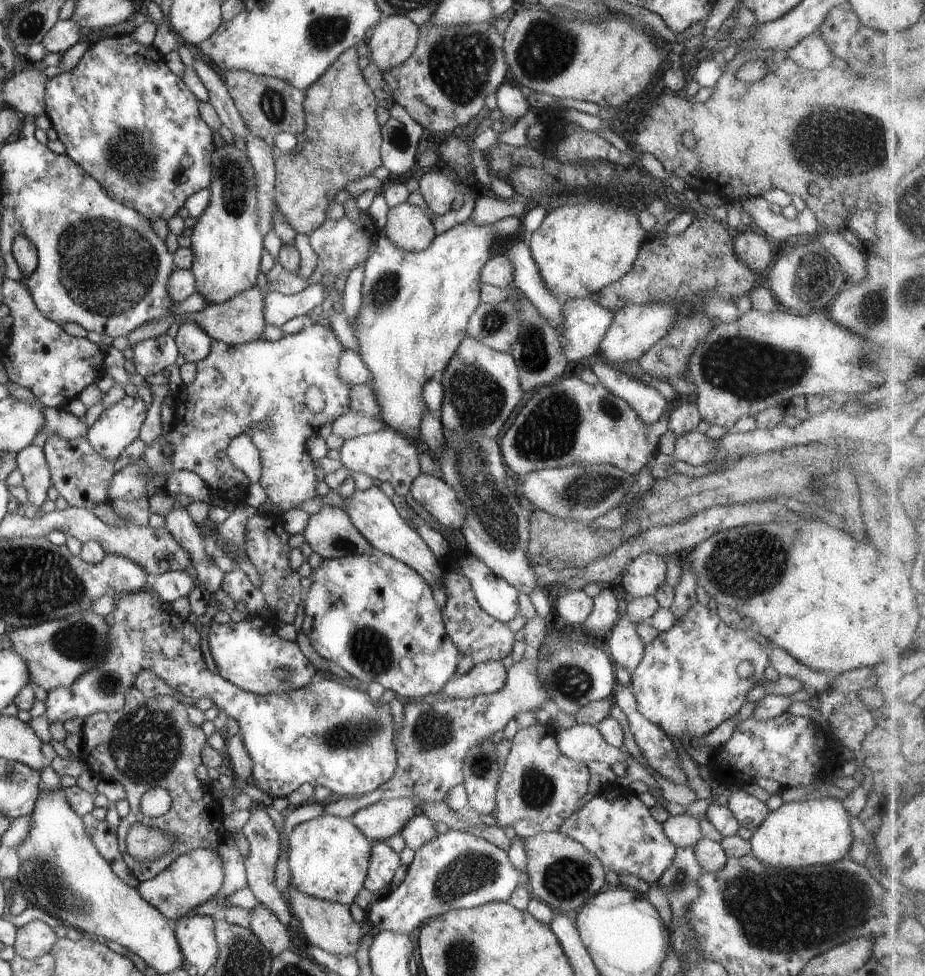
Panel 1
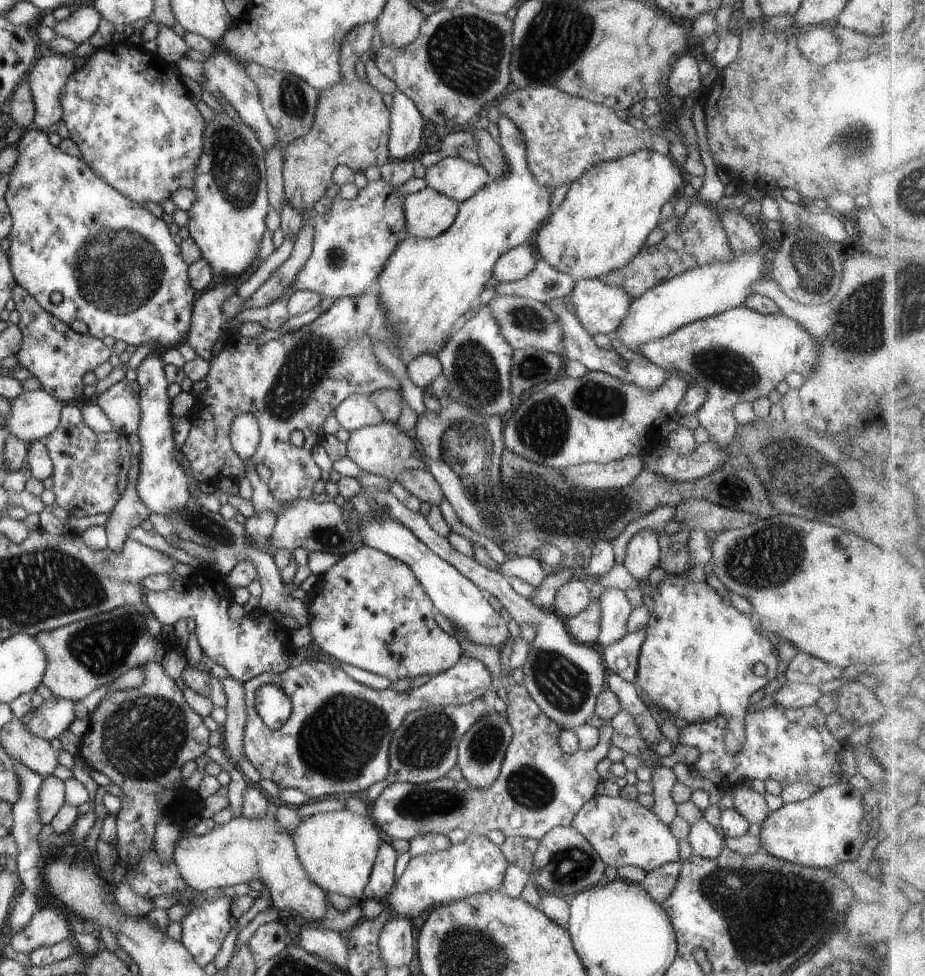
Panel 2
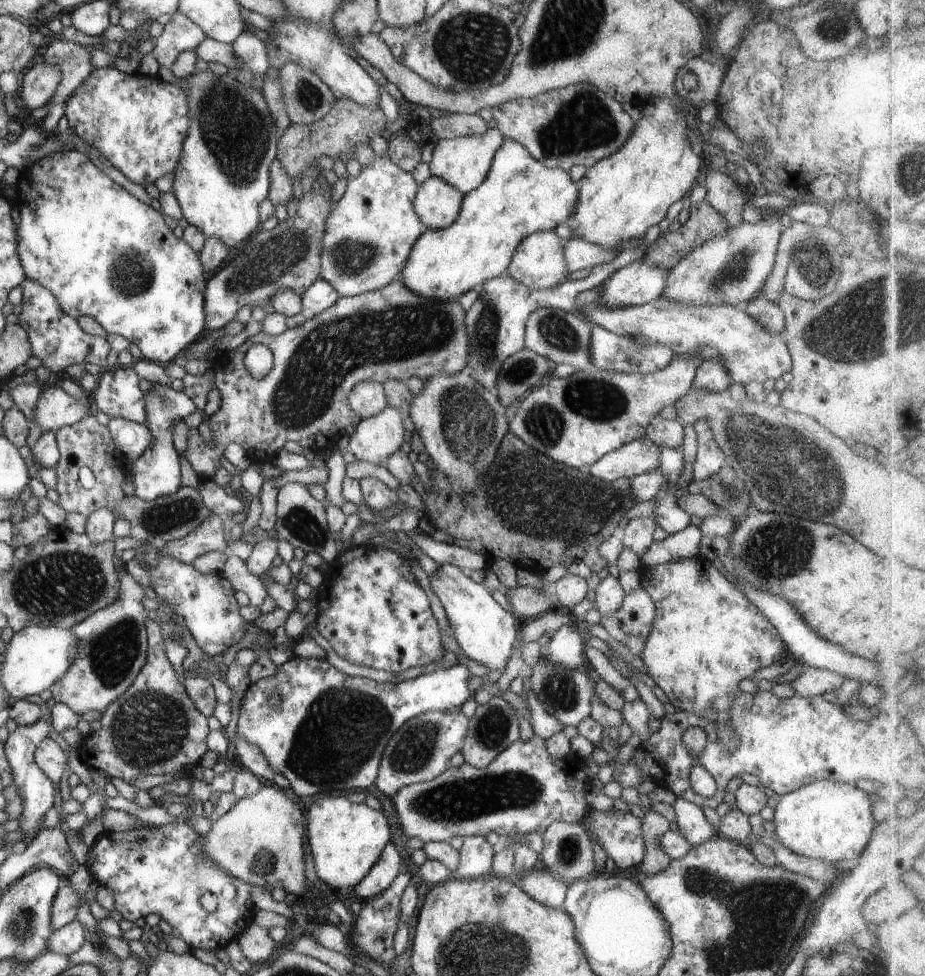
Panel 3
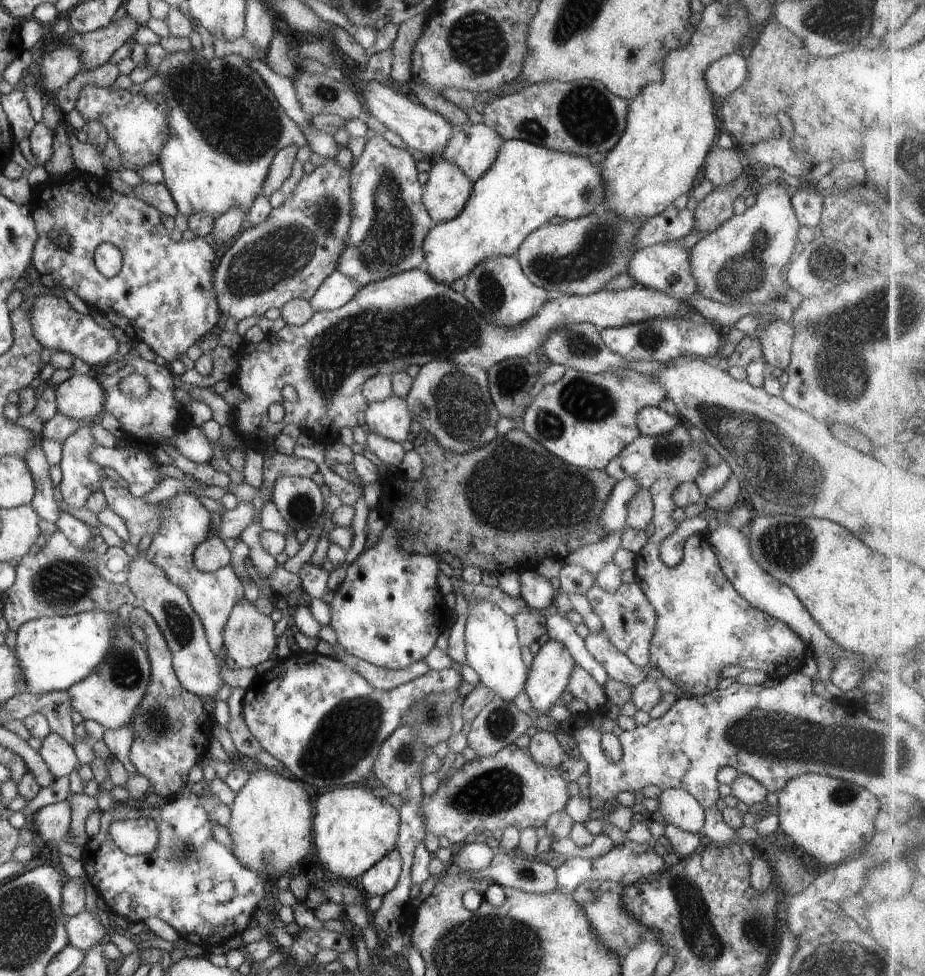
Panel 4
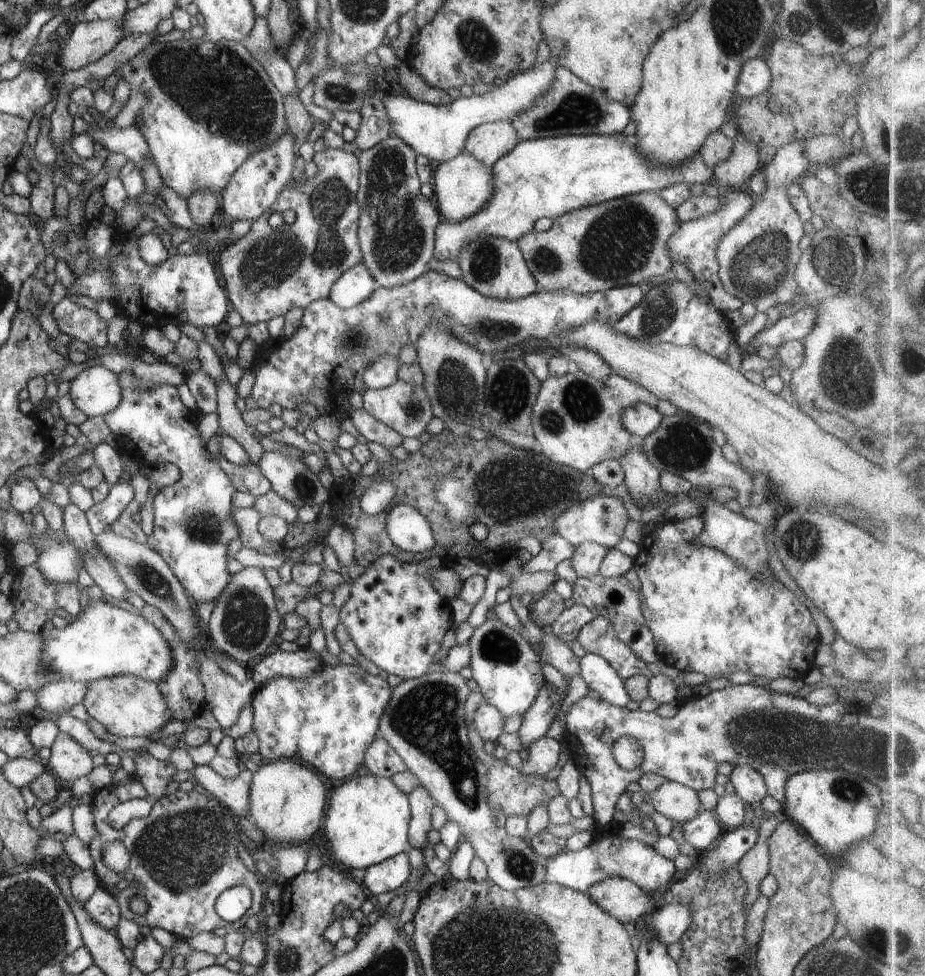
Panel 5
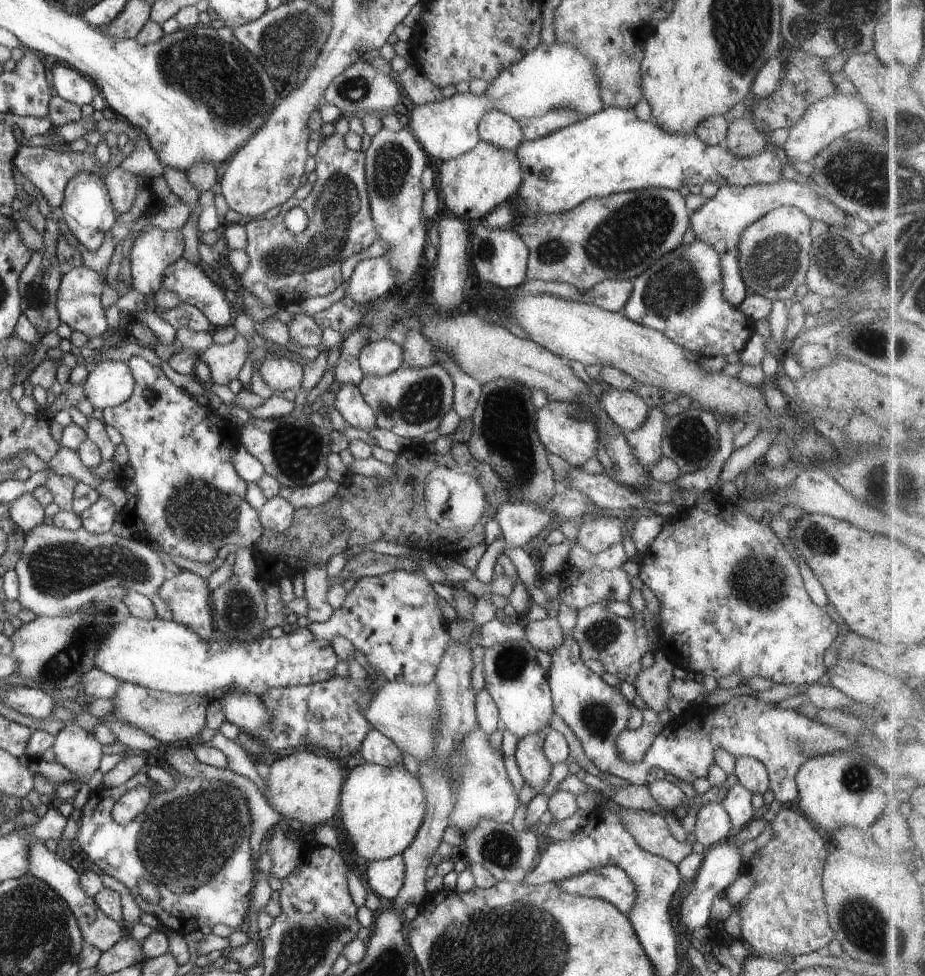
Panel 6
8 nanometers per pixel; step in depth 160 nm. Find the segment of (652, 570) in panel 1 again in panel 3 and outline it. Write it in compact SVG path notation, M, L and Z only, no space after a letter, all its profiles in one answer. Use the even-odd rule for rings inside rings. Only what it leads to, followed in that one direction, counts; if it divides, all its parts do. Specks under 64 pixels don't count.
M635 517L630 519L626 528L620 531L623 548L630 548L641 560L642 555L654 543L656 532L655 520L651 517Z

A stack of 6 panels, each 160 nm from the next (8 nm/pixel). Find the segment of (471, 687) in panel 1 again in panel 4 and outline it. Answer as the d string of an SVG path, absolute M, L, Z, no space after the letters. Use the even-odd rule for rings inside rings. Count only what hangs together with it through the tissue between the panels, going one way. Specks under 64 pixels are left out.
M305 650L293 651L289 657L280 659L277 666L274 665L263 673L256 673L249 686L245 688L245 693L242 697L242 718L247 724L249 731L261 744L261 747L266 750L268 754L272 754L276 760L282 762L284 772L288 779L302 781L303 783L307 782L308 784L312 784L312 786L316 785L316 788L328 788L328 786L343 787L346 786L346 784L360 784L362 786L366 778L368 778L368 775L373 772L379 746L400 726L401 719L409 711L411 706L417 701L425 699L430 693L454 693L459 688L461 682L460 674L452 669L442 669L438 671L428 671L426 674L413 678L400 686L388 690L380 690L368 684L368 681L355 670L352 670L349 666L342 664L339 660L329 657L328 655L322 655L316 650L312 652Z

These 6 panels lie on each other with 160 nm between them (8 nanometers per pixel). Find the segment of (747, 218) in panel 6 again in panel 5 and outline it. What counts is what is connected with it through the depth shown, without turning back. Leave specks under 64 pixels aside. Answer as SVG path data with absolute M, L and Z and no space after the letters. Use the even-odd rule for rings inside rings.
M721 189L720 195L725 198L725 204L714 214L681 224L670 240L668 240L667 249L669 260L672 262L683 262L684 266L692 272L693 278L703 286L709 301L723 313L728 312L728 310L740 310L743 302L739 298L729 295L721 284L719 264L716 256L717 244L720 242L721 236L729 228L732 228L735 222L744 218L745 214L748 214L754 202L752 195L747 191Z

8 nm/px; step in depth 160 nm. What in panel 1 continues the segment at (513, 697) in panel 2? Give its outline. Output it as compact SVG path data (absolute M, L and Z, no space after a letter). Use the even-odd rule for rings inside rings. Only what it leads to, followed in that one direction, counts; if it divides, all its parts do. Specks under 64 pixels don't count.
M536 723L518 731L512 740L502 777L496 794L494 818L498 827L511 827L524 840L541 833L558 831L558 828L576 812L578 801L588 792L591 778L588 766L560 753L557 740L545 726ZM402 796L402 798L382 800L356 812L349 820L352 820L358 826L358 830L370 841L386 841L389 837L399 834L408 822L412 822L414 816L422 816L420 809L418 810L418 804L423 803L432 802L430 800L422 802L418 796Z

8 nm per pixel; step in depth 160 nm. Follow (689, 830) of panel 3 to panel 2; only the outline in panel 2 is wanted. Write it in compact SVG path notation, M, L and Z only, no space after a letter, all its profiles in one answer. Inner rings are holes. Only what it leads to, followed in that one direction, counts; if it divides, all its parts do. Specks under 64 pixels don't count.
M705 817L690 826L687 840L692 847L693 856L700 856L709 860L720 856L720 852L725 848L717 824L707 821Z

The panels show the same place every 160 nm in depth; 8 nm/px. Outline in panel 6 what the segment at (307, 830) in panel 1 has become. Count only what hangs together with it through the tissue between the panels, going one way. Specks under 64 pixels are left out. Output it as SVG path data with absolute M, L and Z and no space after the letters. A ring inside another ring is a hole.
M365 763L348 769L341 788L339 812L356 854L372 862L401 855L410 846L423 823L426 803L419 777L410 774L404 766L391 769Z

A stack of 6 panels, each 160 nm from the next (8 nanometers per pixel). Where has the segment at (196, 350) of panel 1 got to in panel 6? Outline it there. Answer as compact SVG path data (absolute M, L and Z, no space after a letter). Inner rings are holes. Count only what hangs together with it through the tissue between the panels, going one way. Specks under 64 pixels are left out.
M334 131L329 137L323 137L317 154L315 155L317 180L309 196L296 200L290 198L286 204L282 204L274 213L258 219L244 221L247 232L247 243L243 248L250 257L247 270L240 275L241 295L244 297L242 312L247 313L255 298L260 299L269 306L300 304L306 298L314 296L326 296L334 292L342 284L342 272L340 266L346 258L362 252L373 242L379 240L375 224L370 212L369 192L365 179L365 153L358 150L350 150L345 143L345 136ZM300 206L306 212L309 221L306 229L298 234L286 229L283 219L285 214L293 207Z

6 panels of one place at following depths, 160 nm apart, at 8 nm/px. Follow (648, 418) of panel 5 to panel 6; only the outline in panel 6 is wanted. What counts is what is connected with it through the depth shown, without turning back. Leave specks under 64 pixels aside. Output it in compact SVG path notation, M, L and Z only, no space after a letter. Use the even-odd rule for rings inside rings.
M604 390L599 400L604 412L622 433L638 430L649 415L646 402L633 391Z

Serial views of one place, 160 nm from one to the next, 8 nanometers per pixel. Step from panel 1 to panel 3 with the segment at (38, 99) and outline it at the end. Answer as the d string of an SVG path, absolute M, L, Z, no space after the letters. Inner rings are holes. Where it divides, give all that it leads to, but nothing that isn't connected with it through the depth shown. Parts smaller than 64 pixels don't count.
M56 38L46 46L44 54L41 55L42 62L56 67L62 75L61 83L48 102L48 112L39 122L48 136L57 135L56 126L60 118L65 115L67 100L92 72L94 67L90 63L90 53L94 48Z

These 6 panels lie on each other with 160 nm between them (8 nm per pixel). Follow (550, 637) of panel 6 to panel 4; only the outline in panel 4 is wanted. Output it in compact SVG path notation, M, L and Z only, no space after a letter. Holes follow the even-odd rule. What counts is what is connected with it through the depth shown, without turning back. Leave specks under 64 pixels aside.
M576 667L571 674L567 690L574 699L584 701L589 710L598 712L606 704L607 696L599 682L582 667Z

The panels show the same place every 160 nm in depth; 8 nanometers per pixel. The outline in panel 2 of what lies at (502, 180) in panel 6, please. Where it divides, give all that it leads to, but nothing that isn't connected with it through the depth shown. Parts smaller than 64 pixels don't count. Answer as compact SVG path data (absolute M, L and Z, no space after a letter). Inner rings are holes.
M432 188L406 195L404 218L406 230L417 238L435 238L455 222L459 203Z

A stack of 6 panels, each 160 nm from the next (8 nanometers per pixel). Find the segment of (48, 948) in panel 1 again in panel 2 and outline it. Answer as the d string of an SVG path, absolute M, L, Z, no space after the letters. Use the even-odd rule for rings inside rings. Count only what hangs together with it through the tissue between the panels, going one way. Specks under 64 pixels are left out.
M44 908L32 918L24 932L16 933L7 943L16 951L30 954L38 946L53 946L68 938L71 932L68 920L62 916L60 908Z

